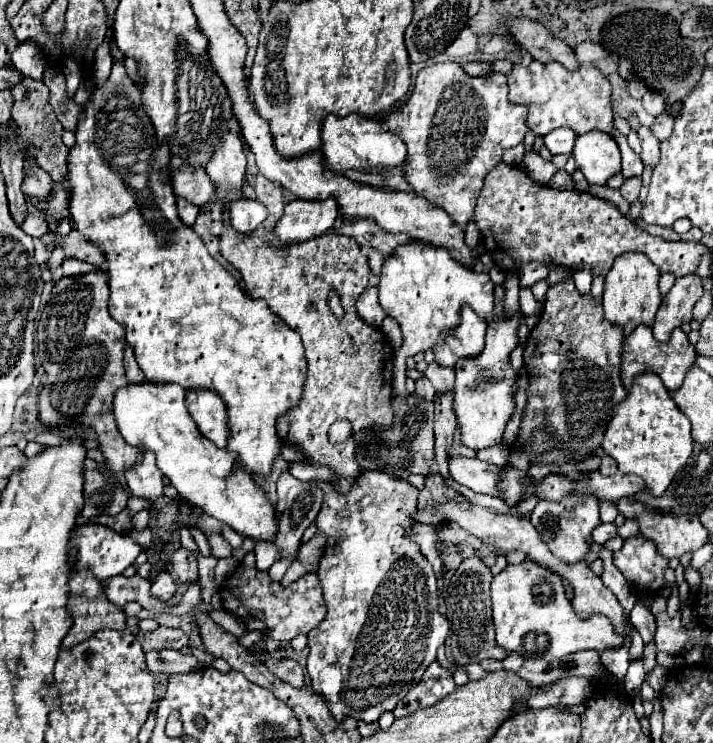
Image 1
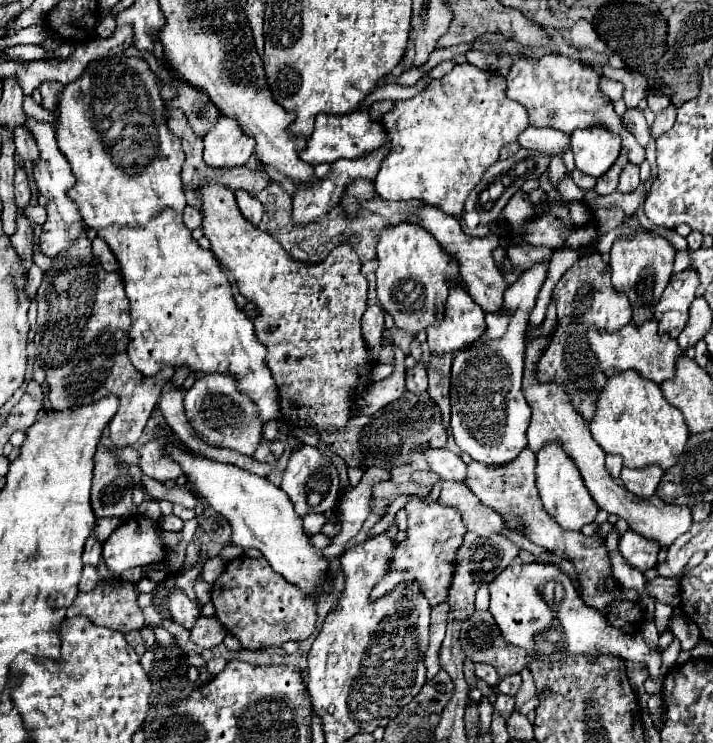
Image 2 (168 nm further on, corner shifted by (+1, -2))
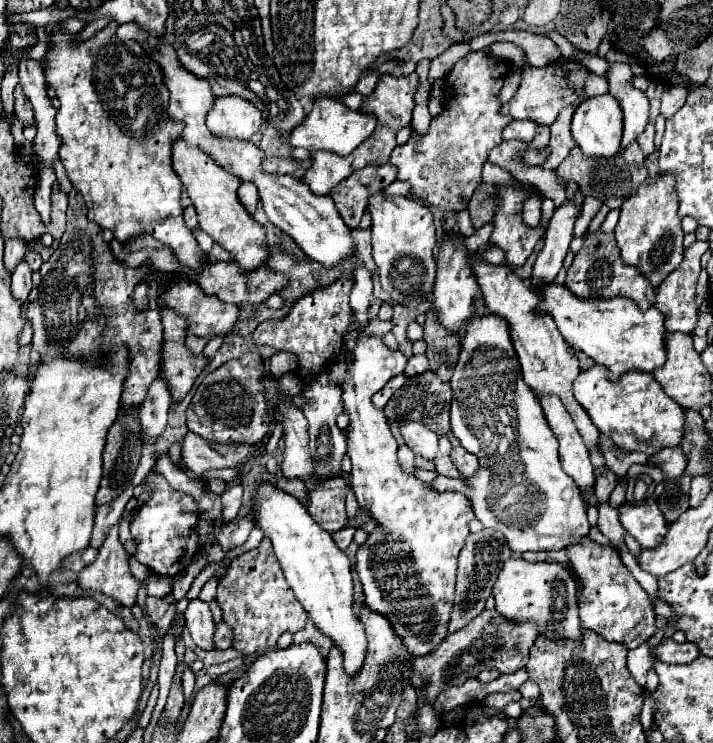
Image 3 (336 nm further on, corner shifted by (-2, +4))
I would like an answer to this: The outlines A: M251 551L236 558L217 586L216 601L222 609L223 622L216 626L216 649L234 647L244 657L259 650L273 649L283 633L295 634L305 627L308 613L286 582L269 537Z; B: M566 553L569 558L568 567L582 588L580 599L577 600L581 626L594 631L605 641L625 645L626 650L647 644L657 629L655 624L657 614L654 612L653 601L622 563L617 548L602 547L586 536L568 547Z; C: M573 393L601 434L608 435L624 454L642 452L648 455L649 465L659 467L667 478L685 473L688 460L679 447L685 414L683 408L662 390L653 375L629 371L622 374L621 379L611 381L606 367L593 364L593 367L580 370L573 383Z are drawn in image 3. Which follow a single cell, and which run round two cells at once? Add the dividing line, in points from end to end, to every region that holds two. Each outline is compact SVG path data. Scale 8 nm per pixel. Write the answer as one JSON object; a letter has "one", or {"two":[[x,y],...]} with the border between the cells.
{"A":{"two":[[223,622],[232,630],[233,646]]},"B":"one","C":{"two":[[678,446],[662,448],[649,458]]}}

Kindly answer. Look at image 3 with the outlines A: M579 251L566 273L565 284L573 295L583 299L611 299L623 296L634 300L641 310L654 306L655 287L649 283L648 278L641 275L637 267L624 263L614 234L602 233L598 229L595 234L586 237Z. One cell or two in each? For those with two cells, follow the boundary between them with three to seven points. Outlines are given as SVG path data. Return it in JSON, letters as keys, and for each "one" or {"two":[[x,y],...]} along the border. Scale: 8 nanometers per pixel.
{"A":"one"}

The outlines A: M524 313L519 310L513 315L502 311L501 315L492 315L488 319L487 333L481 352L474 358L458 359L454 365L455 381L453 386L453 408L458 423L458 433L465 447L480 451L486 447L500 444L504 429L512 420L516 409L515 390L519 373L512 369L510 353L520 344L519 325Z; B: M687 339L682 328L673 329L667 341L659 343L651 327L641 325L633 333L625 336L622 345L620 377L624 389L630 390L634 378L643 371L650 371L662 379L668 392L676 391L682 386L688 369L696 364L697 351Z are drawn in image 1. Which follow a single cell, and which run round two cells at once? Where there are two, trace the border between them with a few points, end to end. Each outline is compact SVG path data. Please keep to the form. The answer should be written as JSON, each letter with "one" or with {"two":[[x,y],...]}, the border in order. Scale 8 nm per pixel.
{"A":"one","B":"one"}

